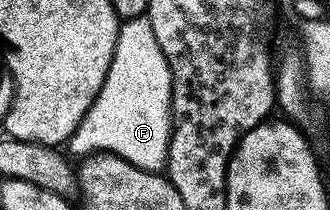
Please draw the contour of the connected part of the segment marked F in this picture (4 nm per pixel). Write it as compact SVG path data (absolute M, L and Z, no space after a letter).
M148 16L122 20L107 79L103 79L99 95L69 138L68 152L80 155L114 153L140 169L164 170L169 150L172 94L171 71L167 59L163 59L163 51L159 51Z

